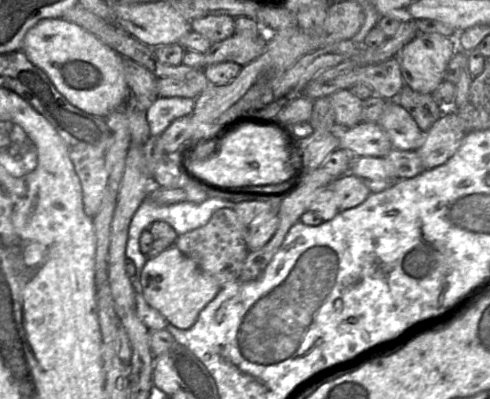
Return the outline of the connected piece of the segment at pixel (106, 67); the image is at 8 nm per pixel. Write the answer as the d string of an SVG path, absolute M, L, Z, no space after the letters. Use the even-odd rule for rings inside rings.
M64 18L43 19L26 33L20 51L46 73L70 104L88 114L105 119L129 99L123 57L76 23Z

